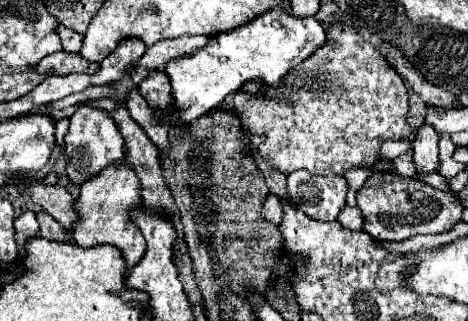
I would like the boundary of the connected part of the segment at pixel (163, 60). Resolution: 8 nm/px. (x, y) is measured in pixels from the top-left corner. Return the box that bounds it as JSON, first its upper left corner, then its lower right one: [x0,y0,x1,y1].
[131,35,209,84]

